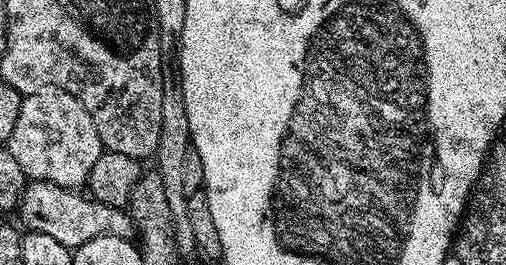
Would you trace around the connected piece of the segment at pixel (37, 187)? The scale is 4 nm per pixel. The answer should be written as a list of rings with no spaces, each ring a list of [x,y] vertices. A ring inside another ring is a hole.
[[[44,179],[29,182],[20,198],[19,226],[28,233],[46,233],[46,237],[54,237],[58,245],[66,245],[69,249],[86,245],[99,235],[113,235],[131,241],[137,238],[136,222],[125,208],[97,203],[87,194],[80,194],[84,193],[47,183]]]

